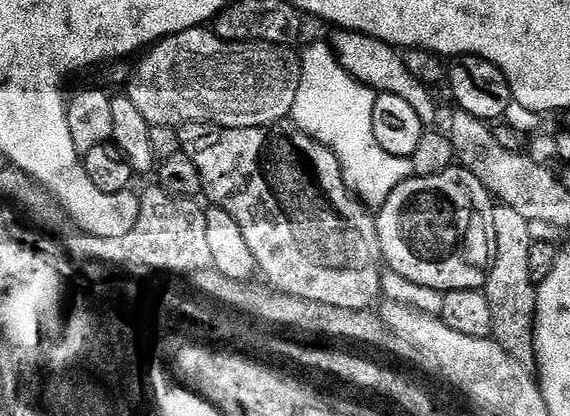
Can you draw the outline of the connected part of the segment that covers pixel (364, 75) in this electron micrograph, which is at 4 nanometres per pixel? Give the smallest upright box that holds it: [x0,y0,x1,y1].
[334,31,437,127]

